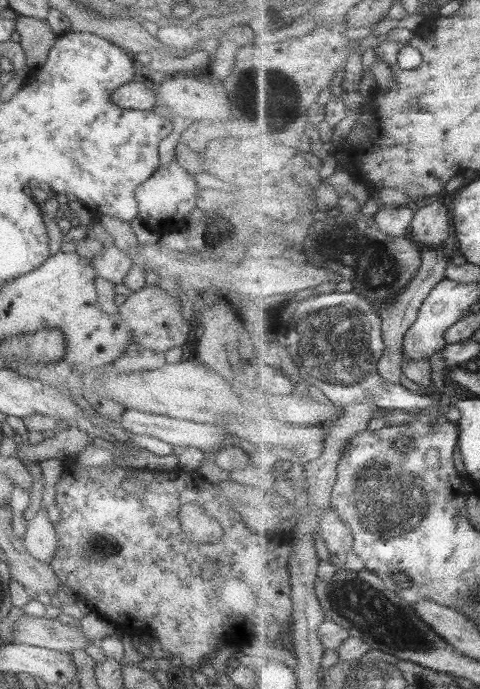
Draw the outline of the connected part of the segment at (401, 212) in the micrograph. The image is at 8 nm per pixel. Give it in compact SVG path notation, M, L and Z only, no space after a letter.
M414 205L405 208L386 206L375 216L378 226L387 234L398 238L412 237L411 229L418 209Z

